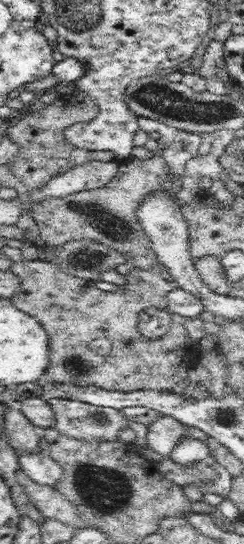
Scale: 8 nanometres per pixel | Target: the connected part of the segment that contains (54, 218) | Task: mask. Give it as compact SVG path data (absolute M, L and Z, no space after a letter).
M161 152L146 159L128 156L119 162L116 176L106 186L32 200L29 210L39 226L40 238L50 247L59 248L72 241L92 241L118 250L128 257L135 268L164 268L163 264L158 263L148 236L139 224L139 210L144 201L154 196L168 197L168 201L176 200L175 194L180 192L182 185L182 175L171 170Z

